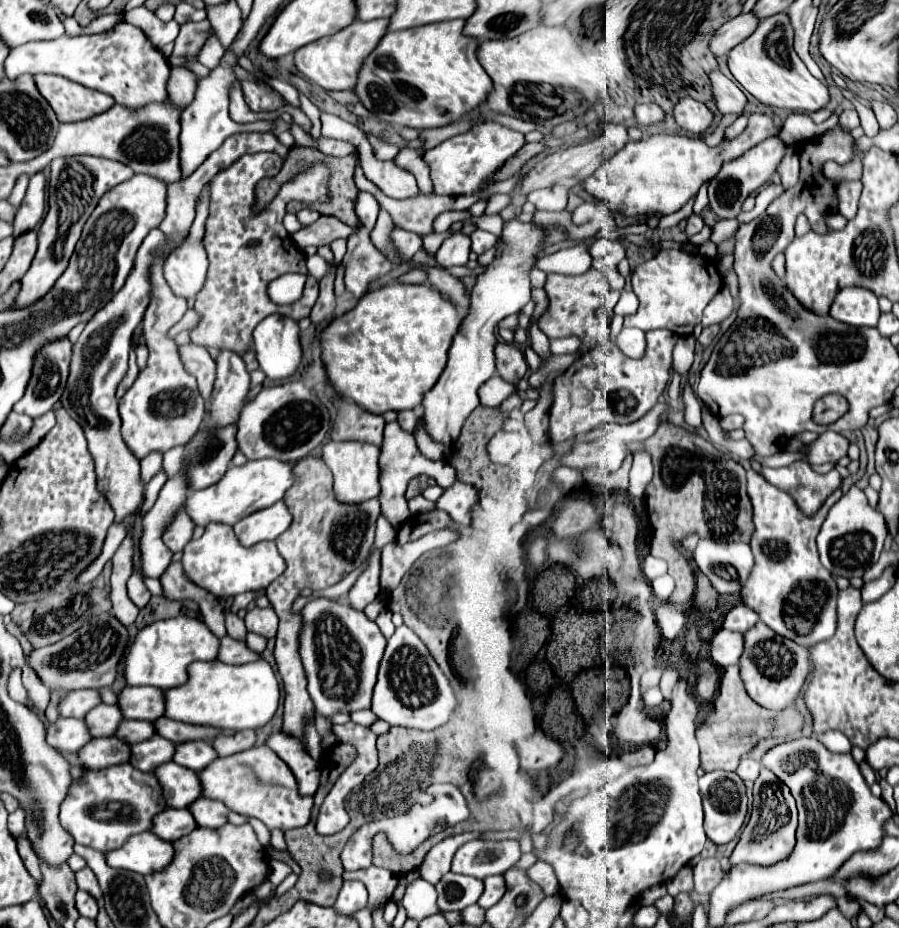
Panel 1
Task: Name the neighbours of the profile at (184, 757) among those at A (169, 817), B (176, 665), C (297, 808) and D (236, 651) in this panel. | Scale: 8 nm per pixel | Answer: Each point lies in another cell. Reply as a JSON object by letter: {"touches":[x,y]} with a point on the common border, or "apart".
{"A":"apart","B":"apart","C":{"touches":[207,765]},"D":"apart"}

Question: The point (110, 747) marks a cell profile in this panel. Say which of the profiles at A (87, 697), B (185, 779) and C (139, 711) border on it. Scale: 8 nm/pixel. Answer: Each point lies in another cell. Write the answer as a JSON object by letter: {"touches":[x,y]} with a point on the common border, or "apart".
{"A":"apart","B":"apart","C":"apart"}

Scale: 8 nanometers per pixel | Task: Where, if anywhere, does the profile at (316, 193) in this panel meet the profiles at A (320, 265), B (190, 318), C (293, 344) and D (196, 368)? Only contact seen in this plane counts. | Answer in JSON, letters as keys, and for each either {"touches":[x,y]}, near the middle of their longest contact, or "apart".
{"A":{"touches":[309,271]},"B":{"touches":[199,320]},"C":{"touches":[265,317]},"D":{"touches":[200,345]}}

